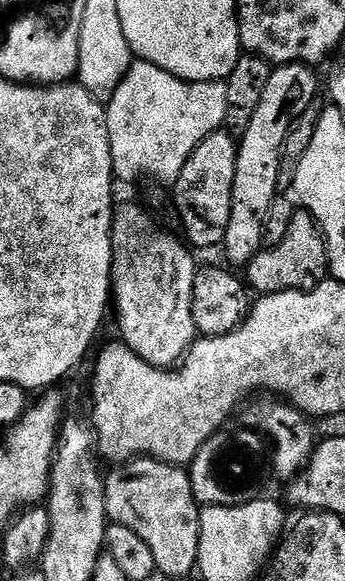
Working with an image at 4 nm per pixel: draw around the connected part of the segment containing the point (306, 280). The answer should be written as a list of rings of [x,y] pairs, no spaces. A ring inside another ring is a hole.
[[[304,210],[294,211],[291,226],[287,226],[287,235],[283,242],[279,242],[279,246],[266,247],[258,252],[255,266],[250,267],[248,272],[248,287],[254,293],[257,291],[257,294],[309,292],[312,288],[318,288],[329,276],[329,259],[325,236],[321,233],[321,227],[317,225],[314,216]]]

